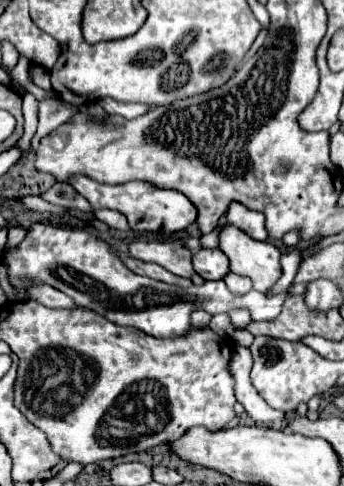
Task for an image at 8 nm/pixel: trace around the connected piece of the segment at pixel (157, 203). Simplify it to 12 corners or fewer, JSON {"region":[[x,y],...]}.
{"region":[[128,181],[68,183],[96,211],[124,213],[134,231],[176,233],[198,209],[180,191]]}

